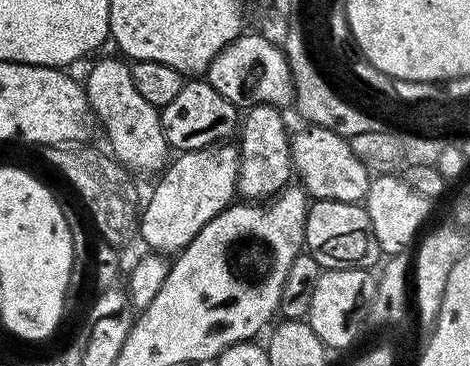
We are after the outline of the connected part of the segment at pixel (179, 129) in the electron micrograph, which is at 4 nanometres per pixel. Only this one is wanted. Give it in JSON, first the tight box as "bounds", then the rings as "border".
{"bounds":[160,78,238,153],"border":[[[192,78],[184,83],[170,106],[160,109],[160,121],[169,149],[177,153],[189,152],[227,141],[231,137],[228,135],[237,131],[238,109],[226,98],[222,98],[222,94],[218,94],[218,90],[214,90],[207,79]]]}

